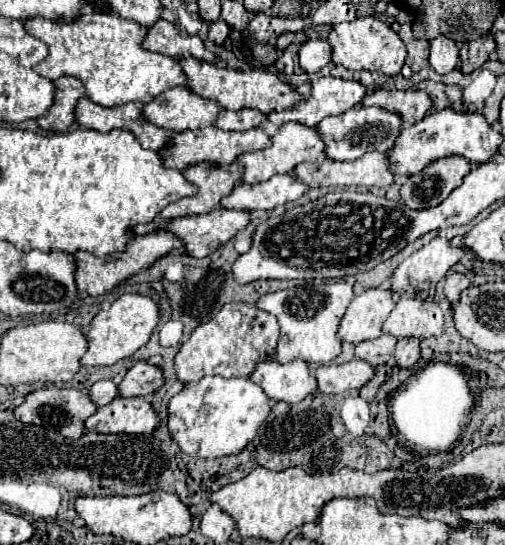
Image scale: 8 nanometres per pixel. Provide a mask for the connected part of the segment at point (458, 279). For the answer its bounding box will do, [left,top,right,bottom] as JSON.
[443,274,471,304]

